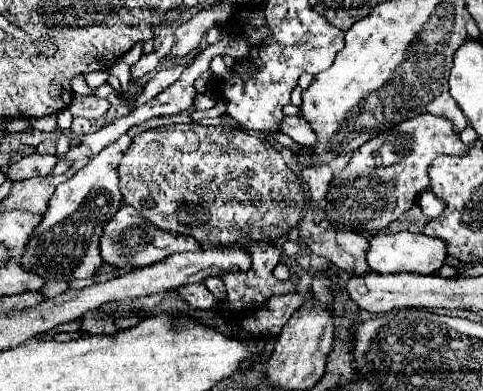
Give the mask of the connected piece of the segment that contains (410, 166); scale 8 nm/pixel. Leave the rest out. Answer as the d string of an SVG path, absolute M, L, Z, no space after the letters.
M418 115L402 121L386 133L376 135L354 151L350 163L332 179L332 187L324 197L326 219L336 229L348 229L356 233L378 233L388 229L398 217L402 217L416 201L418 195L430 189L428 167L438 155L466 155L466 145L452 131L450 121L434 115Z

